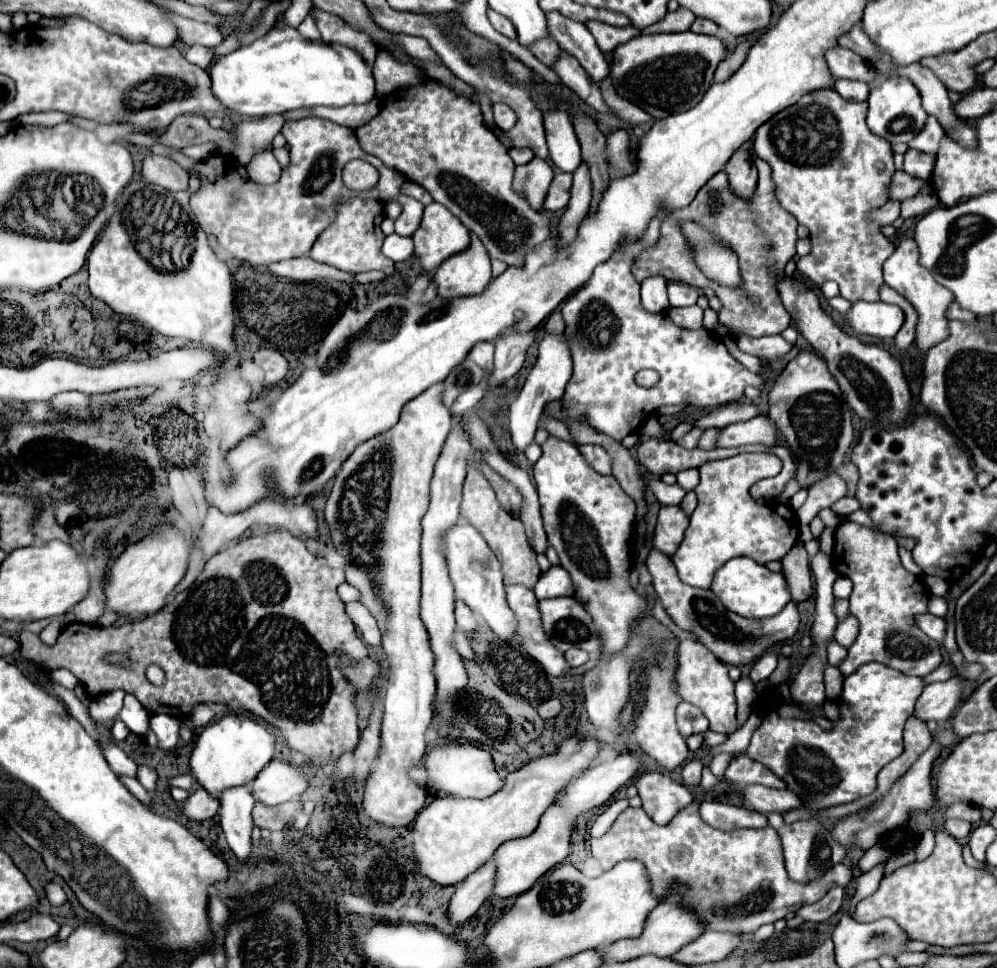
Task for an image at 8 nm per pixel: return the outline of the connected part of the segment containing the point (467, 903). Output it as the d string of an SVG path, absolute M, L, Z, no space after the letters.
M492 861L482 865L466 881L458 883L456 893L452 895L448 911L446 911L450 925L458 927L464 921L468 921L478 911L478 907L484 903L484 899L492 893L492 883L494 883L494 863Z

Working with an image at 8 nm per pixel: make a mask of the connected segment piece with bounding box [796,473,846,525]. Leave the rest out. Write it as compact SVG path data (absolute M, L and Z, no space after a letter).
M830 473L824 479L812 483L808 489L806 503L796 511L800 524L808 525L818 511L822 511L824 507L832 507L844 495L846 495L846 483L838 477L838 473Z

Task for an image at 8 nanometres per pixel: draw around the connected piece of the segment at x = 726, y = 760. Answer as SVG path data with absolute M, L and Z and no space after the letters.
M718 753L714 755L714 759L710 761L710 771L716 775L716 777L722 777L724 775L724 769L730 765L734 753Z

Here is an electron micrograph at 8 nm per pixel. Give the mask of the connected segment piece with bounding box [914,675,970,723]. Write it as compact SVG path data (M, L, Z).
M950 677L942 683L930 683L924 687L922 695L916 701L914 715L922 721L938 721L944 723L946 717L954 713L958 703L962 701L964 689L970 685L970 681L964 681L962 677Z

